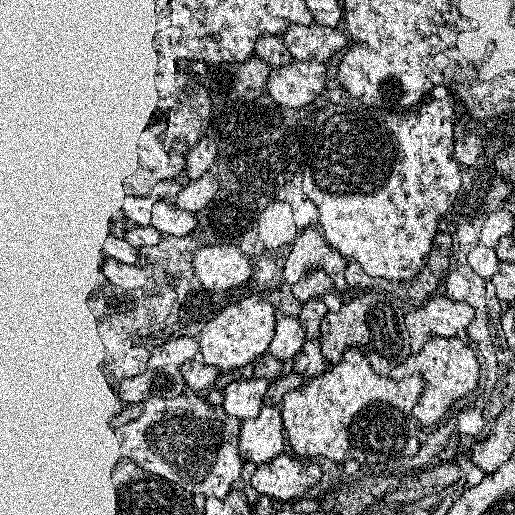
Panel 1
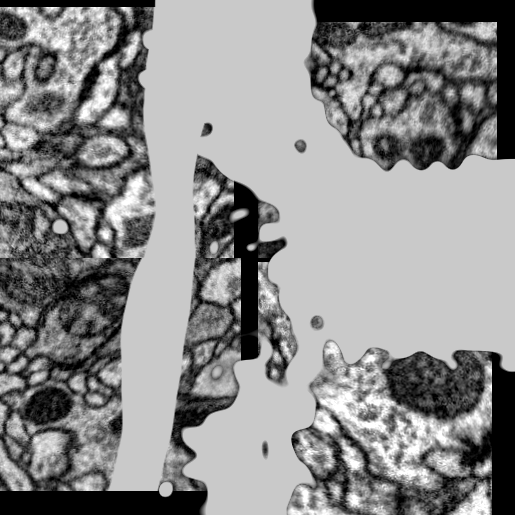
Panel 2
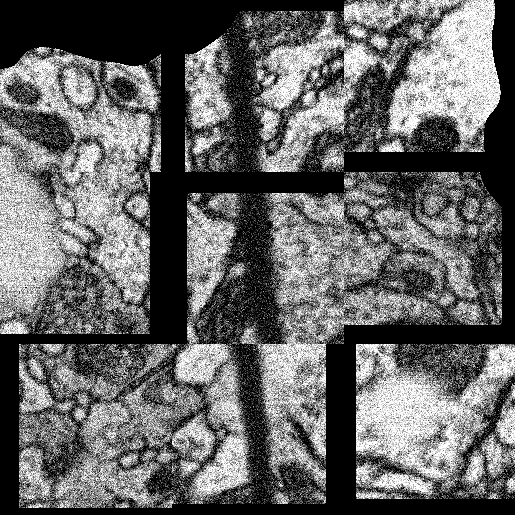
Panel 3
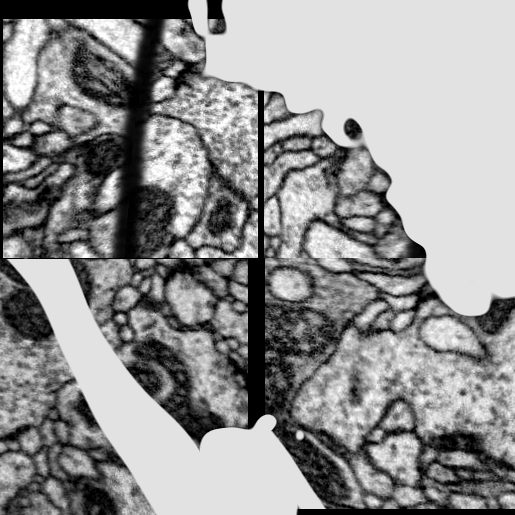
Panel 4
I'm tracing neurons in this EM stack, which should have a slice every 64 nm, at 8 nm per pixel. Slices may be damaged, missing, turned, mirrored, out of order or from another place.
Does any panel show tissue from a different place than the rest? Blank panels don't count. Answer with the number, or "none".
1

